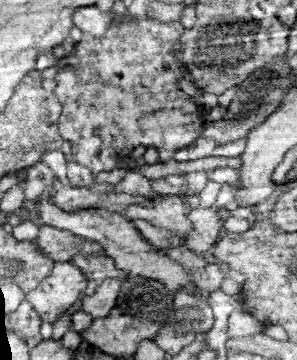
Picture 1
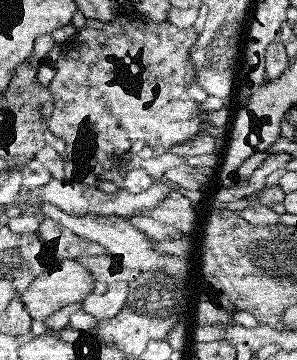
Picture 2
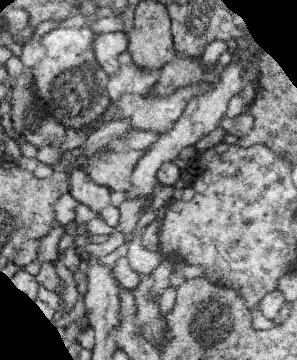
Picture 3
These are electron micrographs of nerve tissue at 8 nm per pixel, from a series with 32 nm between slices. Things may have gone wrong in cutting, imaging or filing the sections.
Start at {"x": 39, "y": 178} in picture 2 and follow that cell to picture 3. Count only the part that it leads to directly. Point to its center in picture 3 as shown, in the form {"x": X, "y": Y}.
{"x": 235, "y": 105}

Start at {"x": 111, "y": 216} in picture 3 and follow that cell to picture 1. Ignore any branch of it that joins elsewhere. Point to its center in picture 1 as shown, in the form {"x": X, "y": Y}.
{"x": 208, "y": 197}

